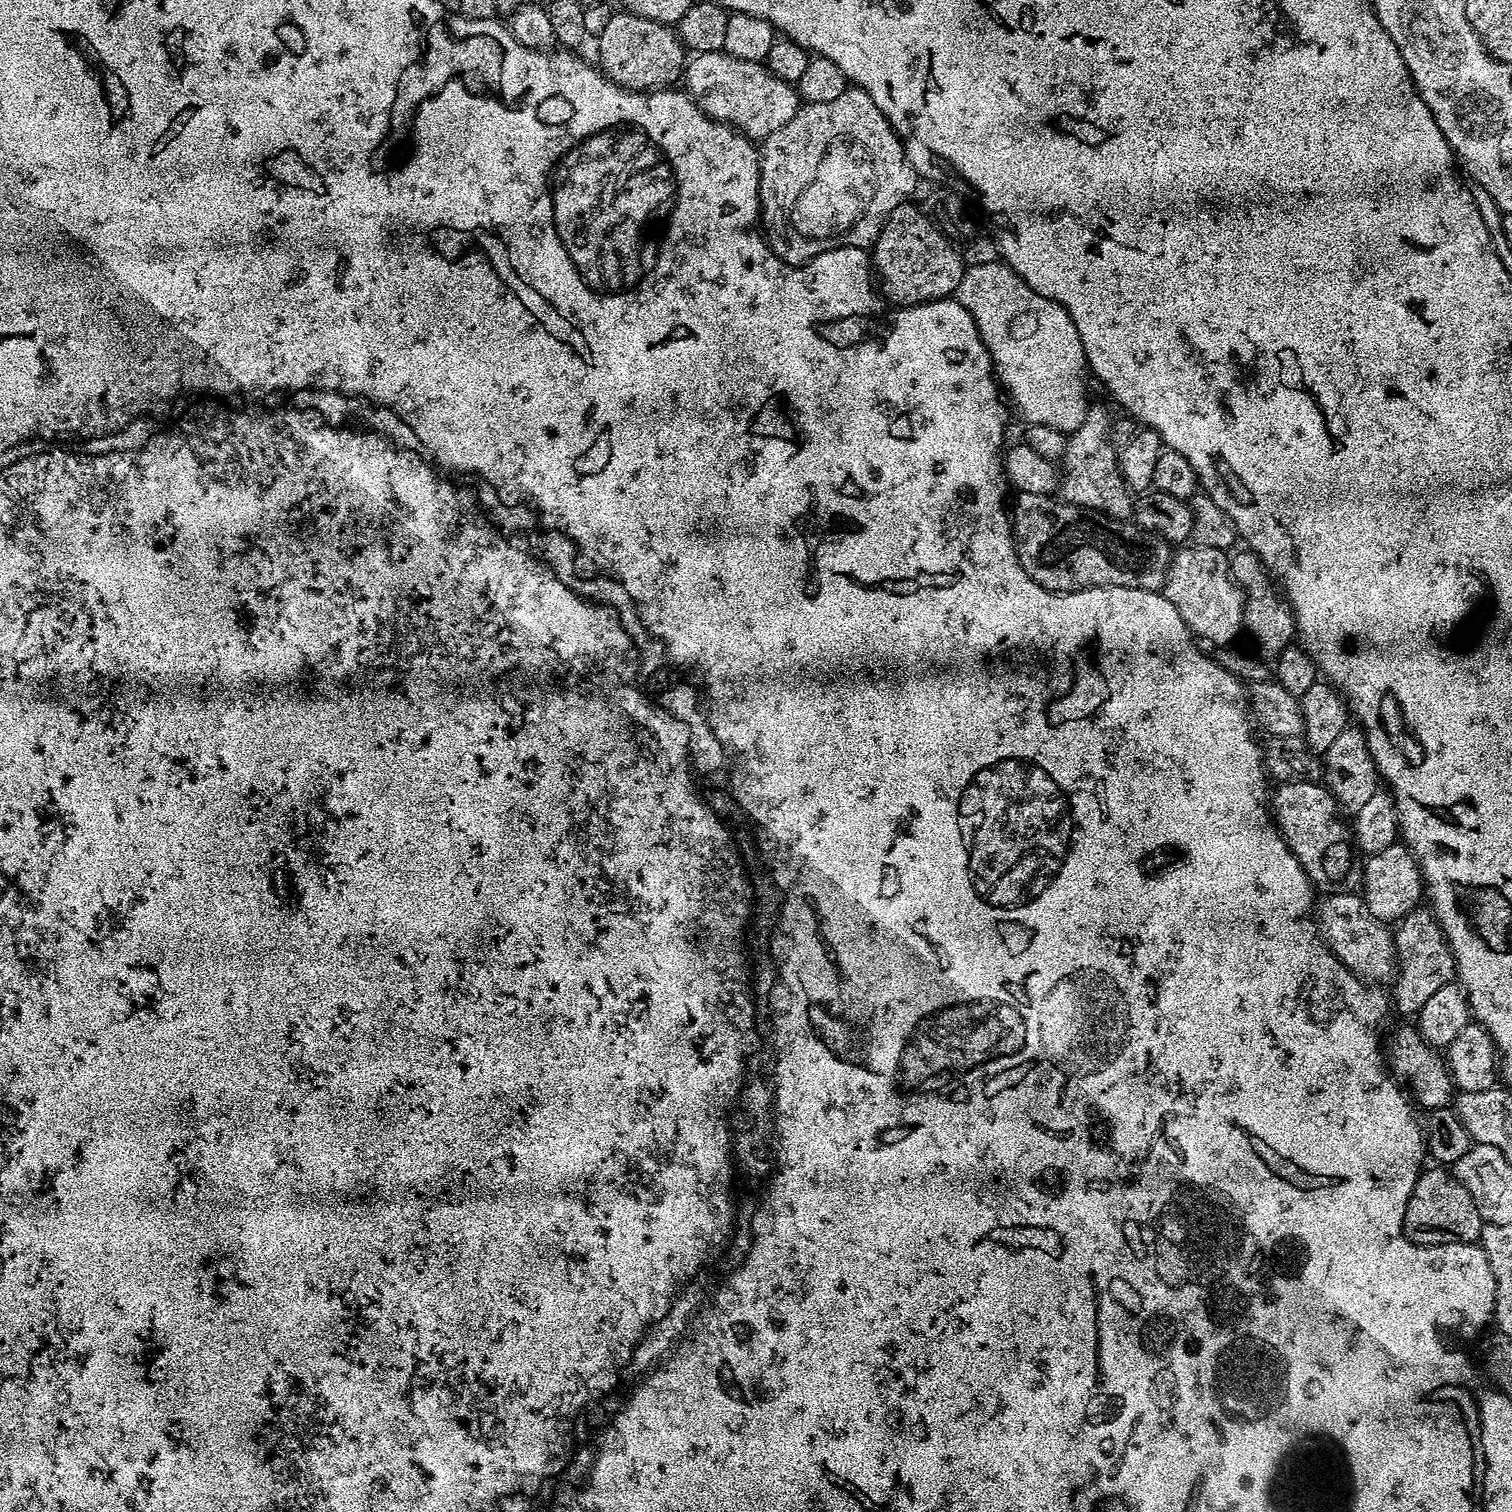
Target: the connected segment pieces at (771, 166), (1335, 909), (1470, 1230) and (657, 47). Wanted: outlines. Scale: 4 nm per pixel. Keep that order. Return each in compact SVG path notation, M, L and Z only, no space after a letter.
M850 86L840 97L833 98L830 102L801 103L800 109L794 114L794 118L790 118L790 122L786 122L786 126L774 130L774 134L767 136L759 145L759 149L760 218L762 224L798 224L796 226L798 234L792 236L794 238L792 250L798 250L798 252L779 252L776 256L779 260L784 260L788 264L805 264L813 260L818 254L822 254L831 248L871 249L872 245L876 243L878 234L884 229L886 222L894 214L894 210L898 210L898 206L905 204L911 197L918 177L916 169L910 166L910 162L904 153L903 139L893 130L888 119L878 110L878 106L874 106L874 100L870 98L870 94L866 94L864 88L855 86Z
M1348 890L1325 895L1318 904L1320 935L1328 949L1352 973L1365 982L1384 982L1393 975L1396 966L1396 941L1394 932L1385 921L1374 918L1364 905L1363 895L1351 896Z
M1428 1166L1421 1171L1404 1214L1407 1240L1415 1244L1474 1244L1484 1226L1466 1186L1447 1167Z
M613 11L609 24L598 39L600 71L618 86L631 88L633 92L675 85L686 67L686 49L677 29L667 24L650 22L650 18L642 18L632 12Z

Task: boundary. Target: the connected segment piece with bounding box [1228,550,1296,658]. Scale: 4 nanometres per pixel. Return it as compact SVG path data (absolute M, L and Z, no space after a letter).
M1247 550L1233 551L1228 557L1230 574L1236 585L1244 592L1243 631L1252 635L1256 643L1255 651L1264 658L1275 658L1293 643L1296 636L1296 620L1292 617L1292 608L1284 599L1279 587L1274 583L1264 564L1254 553Z

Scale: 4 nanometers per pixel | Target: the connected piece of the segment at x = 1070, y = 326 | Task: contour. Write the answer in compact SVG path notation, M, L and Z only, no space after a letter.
M1003 262L968 268L954 299L968 311L970 318L974 318L992 359L994 375L1002 385L1011 407L1015 411L1017 408L1028 424L1050 426L1065 434L1076 432L1090 407L1089 377L1086 375L1082 338L1078 338L1078 326L1074 326L1074 318L1070 318L1067 310L1050 298L1042 298L1042 294L1034 291L1013 268Z

